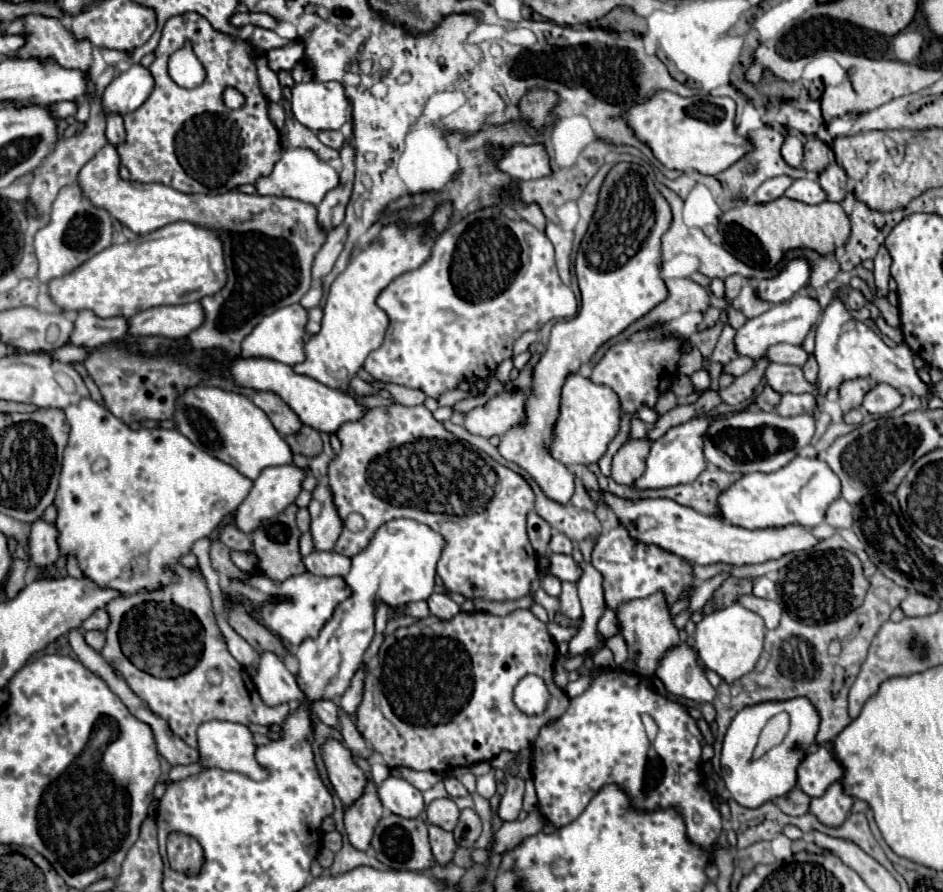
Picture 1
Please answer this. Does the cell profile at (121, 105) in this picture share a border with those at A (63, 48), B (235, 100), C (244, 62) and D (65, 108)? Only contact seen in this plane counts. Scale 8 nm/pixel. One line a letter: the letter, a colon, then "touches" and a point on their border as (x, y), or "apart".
A: apart
B: apart
C: touches (148, 95)
D: apart

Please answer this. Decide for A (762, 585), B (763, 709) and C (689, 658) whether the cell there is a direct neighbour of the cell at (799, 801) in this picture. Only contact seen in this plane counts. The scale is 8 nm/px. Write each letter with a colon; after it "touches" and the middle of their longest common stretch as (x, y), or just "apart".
A: apart
B: touches (785, 794)
C: apart

